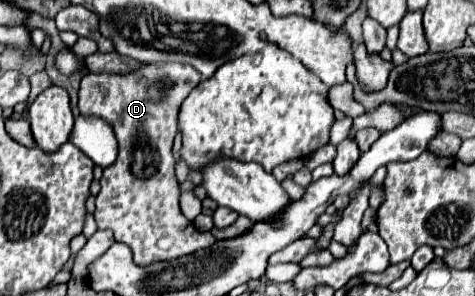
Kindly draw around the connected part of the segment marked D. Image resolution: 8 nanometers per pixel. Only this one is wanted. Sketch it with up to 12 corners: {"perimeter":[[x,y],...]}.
{"perimeter":[[182,63],[90,73],[80,115],[120,145],[98,229],[136,265],[206,249],[180,211],[172,145],[198,81]]}

